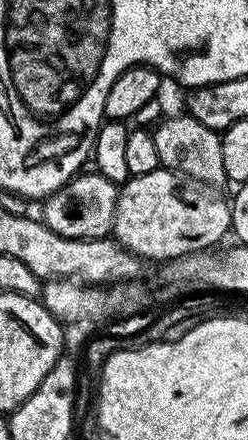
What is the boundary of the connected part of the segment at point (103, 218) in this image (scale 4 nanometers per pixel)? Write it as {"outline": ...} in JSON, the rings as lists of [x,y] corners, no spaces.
{"outline":[[[85,170],[73,177],[44,201],[46,226],[63,238],[103,240],[112,233],[119,186],[96,170]]]}

